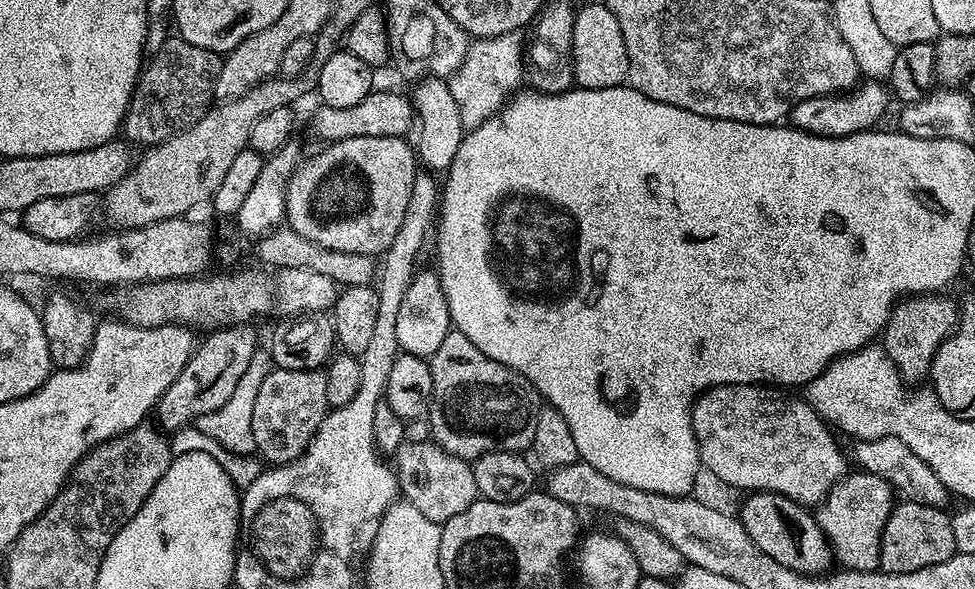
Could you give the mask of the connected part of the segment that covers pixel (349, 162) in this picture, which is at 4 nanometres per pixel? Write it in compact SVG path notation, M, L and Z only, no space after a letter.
M387 136L334 140L321 148L324 149L317 156L309 160L307 157L301 163L284 189L287 227L297 232L302 239L331 252L379 257L388 249L390 242L394 242L394 234L398 234L398 226L402 226L402 218L406 215L410 186L418 174L417 153L413 145L403 136Z

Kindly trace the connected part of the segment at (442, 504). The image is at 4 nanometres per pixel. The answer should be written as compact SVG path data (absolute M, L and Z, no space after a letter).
M431 439L411 440L401 444L394 457L394 471L399 495L407 500L410 506L415 506L426 518L430 518L430 522L443 526L450 518L454 518L454 514L462 514L462 510L466 510L478 499L474 470L469 461L450 454Z

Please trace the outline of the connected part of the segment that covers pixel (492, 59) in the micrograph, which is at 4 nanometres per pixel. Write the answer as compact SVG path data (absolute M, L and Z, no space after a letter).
M507 32L501 36L476 38L469 43L462 66L458 66L456 73L447 81L465 129L477 128L496 115L513 92L521 87L526 76L526 56L520 38L520 32Z

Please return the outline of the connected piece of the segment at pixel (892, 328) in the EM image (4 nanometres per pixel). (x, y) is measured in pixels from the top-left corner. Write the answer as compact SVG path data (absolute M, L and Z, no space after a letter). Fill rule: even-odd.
M928 294L923 298L904 298L892 310L882 333L884 353L896 363L901 380L909 385L927 381L932 370L932 359L947 336L958 324L957 301L947 300L944 294ZM912 383L912 384L911 384Z

